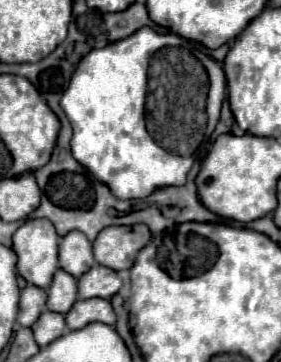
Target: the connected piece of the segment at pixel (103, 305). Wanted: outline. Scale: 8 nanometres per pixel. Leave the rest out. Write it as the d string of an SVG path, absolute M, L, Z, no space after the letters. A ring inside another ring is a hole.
M99 297L89 299L89 301L79 299L73 305L73 309L65 315L65 321L67 321L69 329L81 329L93 321L115 325L115 313L107 299L99 299Z

